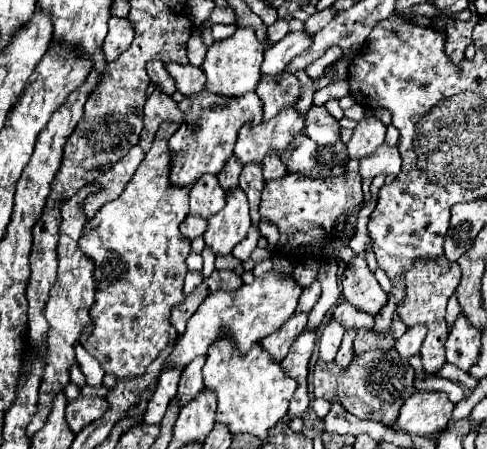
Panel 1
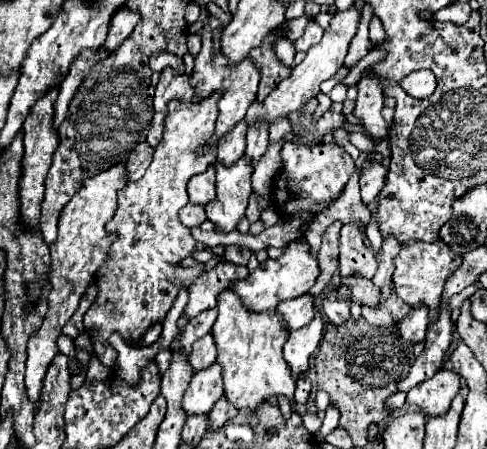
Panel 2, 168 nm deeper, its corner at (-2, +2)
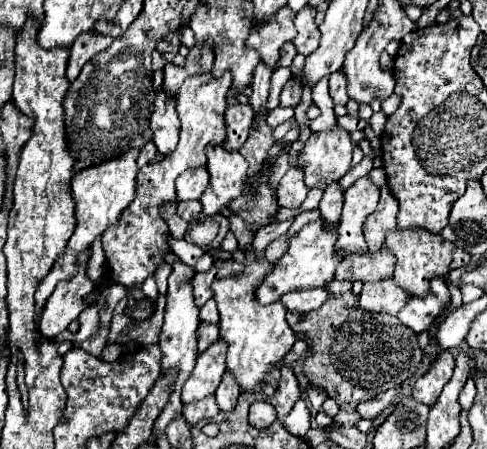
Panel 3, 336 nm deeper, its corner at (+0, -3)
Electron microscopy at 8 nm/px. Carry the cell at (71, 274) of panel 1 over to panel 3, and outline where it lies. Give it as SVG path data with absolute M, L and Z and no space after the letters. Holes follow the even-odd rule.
M131 150L129 154L123 154L121 158L103 162L99 166L81 170L77 176L73 176L71 180L71 196L75 200L75 218L77 218L77 228L65 248L65 254L61 254L61 258L57 258L55 268L39 282L37 294L35 294L35 308L37 308L37 320L43 314L43 308L49 300L49 296L53 294L55 286L61 280L71 280L77 272L79 272L79 264L77 264L77 256L87 252L89 246L93 244L95 238L99 238L111 224L117 224L121 218L121 212L125 210L125 206L129 206L129 202L135 198L135 176L139 172L137 168L137 154L139 150Z

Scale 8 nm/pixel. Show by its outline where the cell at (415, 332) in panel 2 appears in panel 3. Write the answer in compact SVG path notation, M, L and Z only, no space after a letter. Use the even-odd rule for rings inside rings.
M433 278L431 294L425 298L411 298L397 318L401 318L401 322L415 334L421 334L431 328L445 302L449 302L449 290L441 278Z

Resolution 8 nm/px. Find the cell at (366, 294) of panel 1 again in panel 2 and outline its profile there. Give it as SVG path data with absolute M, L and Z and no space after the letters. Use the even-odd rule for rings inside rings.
M345 223L341 227L341 243L339 243L339 271L341 277L349 277L359 273L367 279L373 279L377 269L373 247L363 233L361 223Z

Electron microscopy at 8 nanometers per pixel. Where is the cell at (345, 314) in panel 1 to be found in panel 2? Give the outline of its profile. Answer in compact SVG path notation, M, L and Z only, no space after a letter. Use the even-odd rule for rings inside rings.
M347 277L347 279L341 281L339 297L355 301L359 305L377 307L379 297L381 297L381 289L377 289L371 279L365 279L365 277Z

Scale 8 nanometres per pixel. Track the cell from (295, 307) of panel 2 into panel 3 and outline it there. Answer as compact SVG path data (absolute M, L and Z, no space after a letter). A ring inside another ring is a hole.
M321 288L321 290L295 290L293 294L285 294L281 298L283 306L289 312L297 312L297 314L307 314L311 310L317 310L319 306L323 306L325 300L327 300L325 288Z

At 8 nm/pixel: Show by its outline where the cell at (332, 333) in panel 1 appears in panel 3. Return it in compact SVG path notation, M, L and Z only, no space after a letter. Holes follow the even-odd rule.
M331 280L325 290L329 292L329 296L341 296L343 292L349 292L351 290L351 282L337 282L337 280Z

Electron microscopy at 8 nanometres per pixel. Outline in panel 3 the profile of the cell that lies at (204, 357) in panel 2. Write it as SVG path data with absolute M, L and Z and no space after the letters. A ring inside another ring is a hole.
M201 322L199 324L199 330L197 330L197 338L199 338L199 354L203 354L211 344L215 344L219 340L217 326L215 324L207 324L207 322Z

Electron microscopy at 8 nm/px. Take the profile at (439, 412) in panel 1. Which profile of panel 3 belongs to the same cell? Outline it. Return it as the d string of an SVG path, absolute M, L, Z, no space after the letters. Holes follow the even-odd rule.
M449 352L439 354L439 358L429 368L429 372L415 382L415 386L413 386L413 398L417 402L433 406L437 402L443 386L453 376L453 366L455 366L455 358Z

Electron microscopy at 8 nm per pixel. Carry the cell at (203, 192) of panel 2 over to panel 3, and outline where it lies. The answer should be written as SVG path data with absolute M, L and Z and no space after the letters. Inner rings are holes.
M207 168L187 170L177 178L177 198L179 200L199 200L209 184Z

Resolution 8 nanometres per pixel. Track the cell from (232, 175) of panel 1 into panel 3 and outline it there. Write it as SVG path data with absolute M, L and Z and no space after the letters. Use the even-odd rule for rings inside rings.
M231 104L227 108L227 112L225 112L227 140L223 142L223 146L229 152L241 150L241 146L245 144L245 140L249 136L251 122L253 122L253 110L249 104Z

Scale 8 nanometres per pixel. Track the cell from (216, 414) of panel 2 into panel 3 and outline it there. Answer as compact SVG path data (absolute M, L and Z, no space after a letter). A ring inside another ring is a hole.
M225 374L221 380L221 386L217 388L217 394L215 394L219 410L221 412L235 410L233 406L237 406L239 394L241 394L241 390L237 390L237 382L233 382L233 378L229 378L229 374Z

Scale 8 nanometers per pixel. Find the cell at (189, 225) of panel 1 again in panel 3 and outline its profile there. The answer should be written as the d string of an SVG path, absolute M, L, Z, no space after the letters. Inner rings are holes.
M179 202L177 204L177 214L187 220L187 222L195 222L201 214L201 202Z

